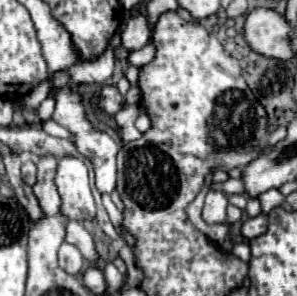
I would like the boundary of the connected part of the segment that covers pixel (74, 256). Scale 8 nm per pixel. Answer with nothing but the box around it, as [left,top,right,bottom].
[58,243,84,277]

